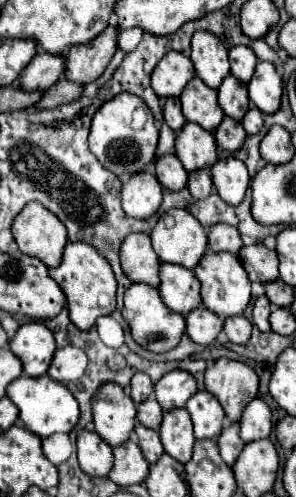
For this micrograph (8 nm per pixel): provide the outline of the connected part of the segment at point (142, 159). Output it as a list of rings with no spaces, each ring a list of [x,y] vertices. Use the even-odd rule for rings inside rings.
[[[120,93],[112,97],[96,111],[92,119],[88,137],[90,151],[108,171],[118,175],[120,179],[140,173],[144,165],[148,165],[154,159],[156,143],[158,143],[158,129],[154,125],[154,117],[146,107],[146,103],[132,93]]]

